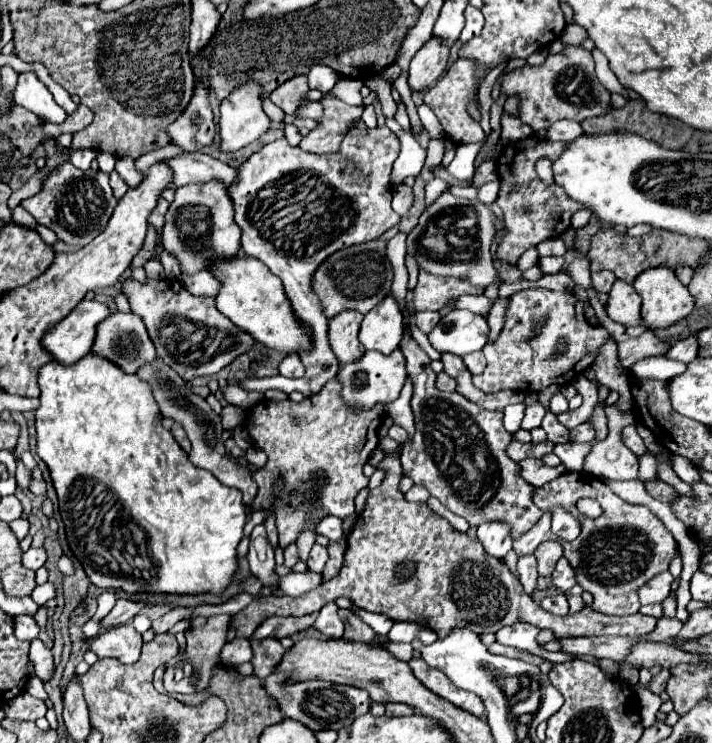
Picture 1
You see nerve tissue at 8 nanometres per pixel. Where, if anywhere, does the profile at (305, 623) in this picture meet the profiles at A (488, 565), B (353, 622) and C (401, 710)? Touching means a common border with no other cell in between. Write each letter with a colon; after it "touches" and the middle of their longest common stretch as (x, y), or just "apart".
A: touches (282, 615)
B: apart
C: apart

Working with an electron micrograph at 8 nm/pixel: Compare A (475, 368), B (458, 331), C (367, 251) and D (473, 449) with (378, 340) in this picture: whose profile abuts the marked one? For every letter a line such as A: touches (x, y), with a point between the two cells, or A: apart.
A: apart
B: apart
C: touches (376, 304)
D: touches (402, 338)

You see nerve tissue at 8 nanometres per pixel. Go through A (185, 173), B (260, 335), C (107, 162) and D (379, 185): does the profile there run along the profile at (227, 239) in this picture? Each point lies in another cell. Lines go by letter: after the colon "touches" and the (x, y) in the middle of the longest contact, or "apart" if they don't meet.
A: touches (204, 182)
B: touches (224, 259)
C: apart
D: touches (235, 219)

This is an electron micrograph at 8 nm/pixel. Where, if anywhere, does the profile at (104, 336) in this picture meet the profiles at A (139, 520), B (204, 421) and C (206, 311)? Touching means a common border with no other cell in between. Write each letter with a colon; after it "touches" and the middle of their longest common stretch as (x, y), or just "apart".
A: touches (112, 363)
B: touches (145, 363)
C: touches (146, 331)

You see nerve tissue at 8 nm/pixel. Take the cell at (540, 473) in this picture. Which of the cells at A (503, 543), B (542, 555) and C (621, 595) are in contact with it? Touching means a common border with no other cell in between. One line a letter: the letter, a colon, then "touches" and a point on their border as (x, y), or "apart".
A: apart
B: apart
C: touches (551, 480)

